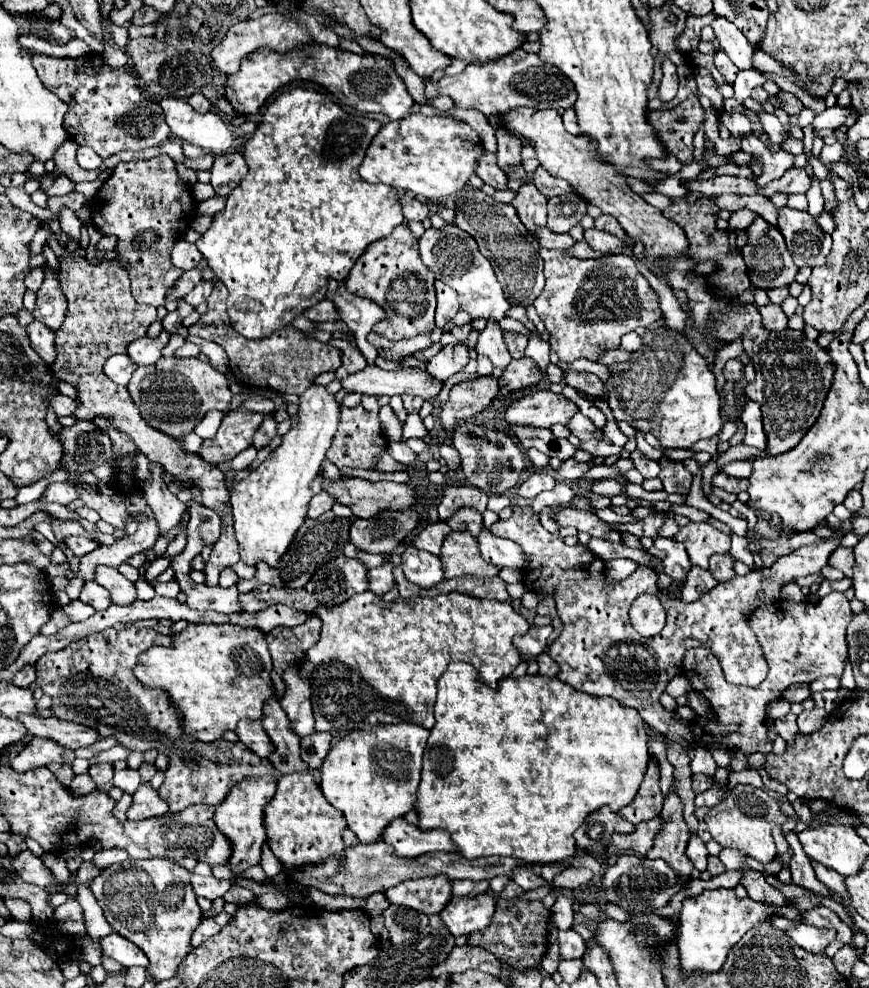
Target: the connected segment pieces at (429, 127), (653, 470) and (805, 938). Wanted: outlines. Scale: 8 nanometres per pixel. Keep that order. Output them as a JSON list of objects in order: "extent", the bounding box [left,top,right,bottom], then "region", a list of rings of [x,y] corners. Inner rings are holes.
[{"extent":[359,113,485,201],"region":[[[411,113],[401,121],[389,121],[381,127],[367,149],[359,175],[367,183],[385,183],[399,191],[411,191],[417,197],[443,201],[469,183],[483,155],[485,149],[477,133],[469,131],[467,123],[449,117]]]},{"extent":[629,449,661,479],"region":[[[635,449],[629,457],[631,457],[631,461],[633,461],[635,469],[637,469],[643,477],[647,477],[647,479],[649,479],[649,477],[657,477],[657,475],[659,475],[659,471],[661,471],[661,469],[659,469],[657,461],[647,459],[641,451],[637,451],[637,449]]]},{"extent":[785,923,835,953],"region":[[[803,923],[791,925],[785,933],[809,953],[825,951],[825,947],[835,941],[835,929],[819,929],[819,927],[811,927]]]}]

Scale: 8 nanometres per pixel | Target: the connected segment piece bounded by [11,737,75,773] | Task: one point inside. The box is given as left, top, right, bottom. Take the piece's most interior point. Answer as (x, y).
(40, 751)

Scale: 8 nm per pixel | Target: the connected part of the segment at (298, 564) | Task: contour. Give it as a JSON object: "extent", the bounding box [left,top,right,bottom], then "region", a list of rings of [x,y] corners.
{"extent":[237,519,351,591],"region":[[[305,519],[303,525],[299,527],[291,547],[287,549],[287,553],[281,557],[281,561],[271,567],[269,563],[261,561],[261,565],[257,565],[257,571],[255,571],[255,577],[253,579],[239,579],[237,581],[237,589],[239,591],[251,591],[255,589],[257,585],[275,585],[275,587],[281,587],[285,585],[285,581],[281,579],[281,573],[283,575],[299,575],[295,579],[295,583],[291,583],[291,587],[305,587],[307,581],[313,577],[313,573],[317,569],[321,569],[327,561],[335,559],[335,557],[341,557],[343,555],[343,545],[349,541],[349,527],[351,527],[351,519],[331,519],[331,521],[319,521],[319,519]]]}

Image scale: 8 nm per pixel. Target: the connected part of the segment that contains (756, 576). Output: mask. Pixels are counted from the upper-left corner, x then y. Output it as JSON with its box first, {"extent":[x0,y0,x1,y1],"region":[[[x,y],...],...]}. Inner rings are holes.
{"extent":[489,507,843,749],"region":[[[515,507],[511,519],[497,521],[489,531],[521,545],[529,559],[529,569],[523,575],[525,587],[529,591],[545,591],[555,597],[557,613],[563,621],[563,633],[555,645],[549,647],[549,655],[559,665],[559,681],[583,693],[613,697],[621,705],[637,709],[645,723],[685,749],[691,749],[695,743],[691,727],[679,715],[663,709],[659,703],[667,683],[683,667],[685,651],[697,645],[705,645],[719,657],[729,683],[749,687],[759,685],[765,679],[769,667],[761,657],[761,647],[757,645],[755,633],[747,625],[749,615],[759,605],[777,601],[783,585],[793,583],[805,575],[821,573],[829,555],[839,547],[843,537],[841,531],[835,531],[839,533],[837,537],[819,539],[813,545],[779,557],[771,567],[753,569],[745,577],[719,583],[715,589],[703,593],[703,597],[693,603],[683,603],[659,591],[657,575],[647,567],[637,567],[637,571],[627,579],[615,585],[605,585],[605,563],[599,557],[593,557],[593,553],[583,545],[569,547],[559,535],[549,533],[539,523],[539,517],[531,511],[531,507]],[[641,593],[659,597],[667,611],[667,625],[655,637],[641,637],[629,621],[629,605]]]}

